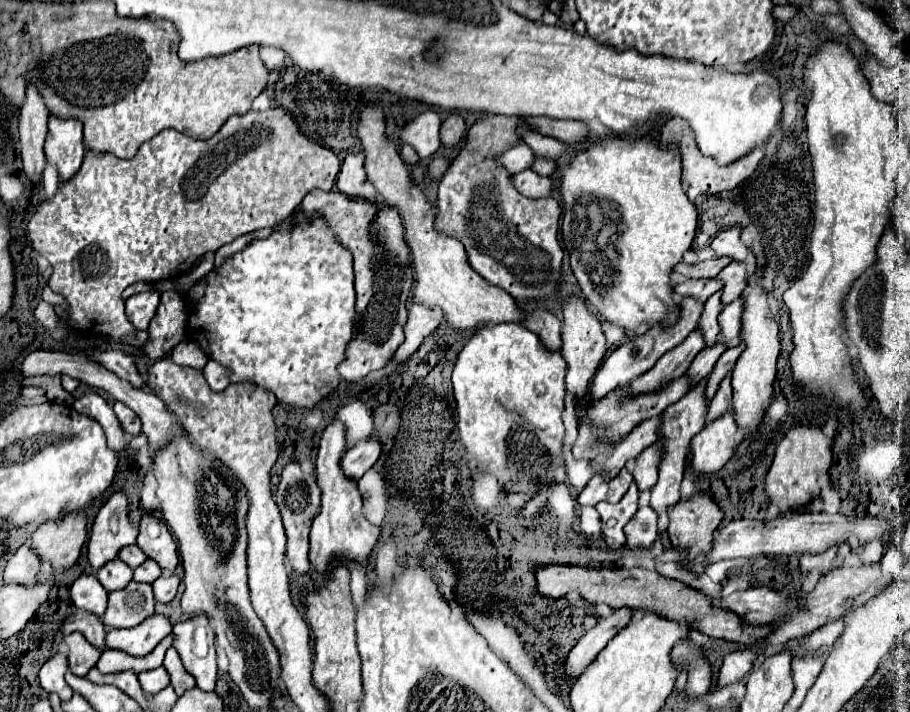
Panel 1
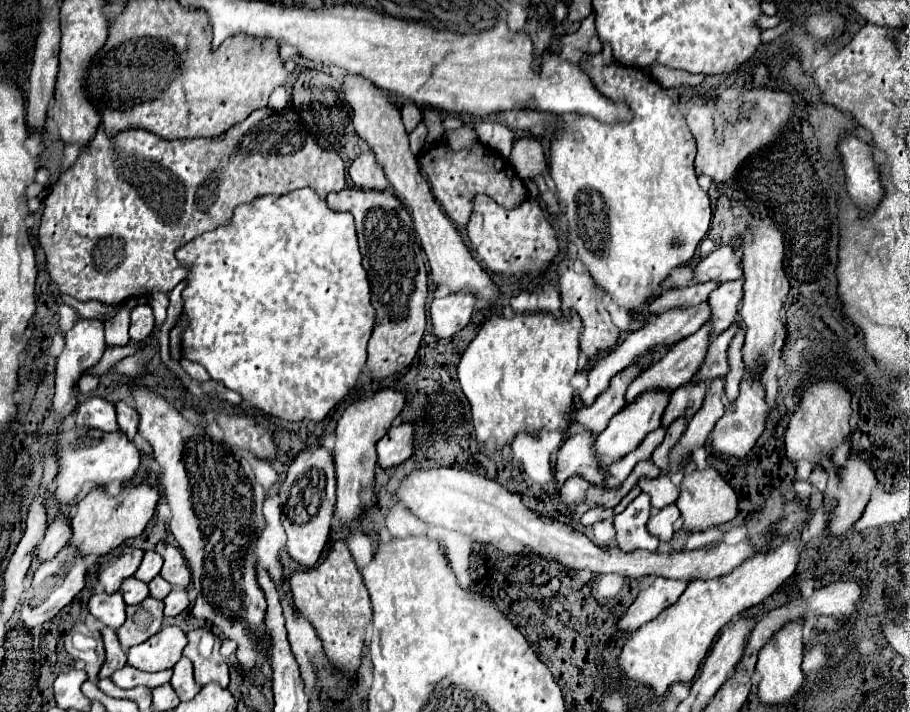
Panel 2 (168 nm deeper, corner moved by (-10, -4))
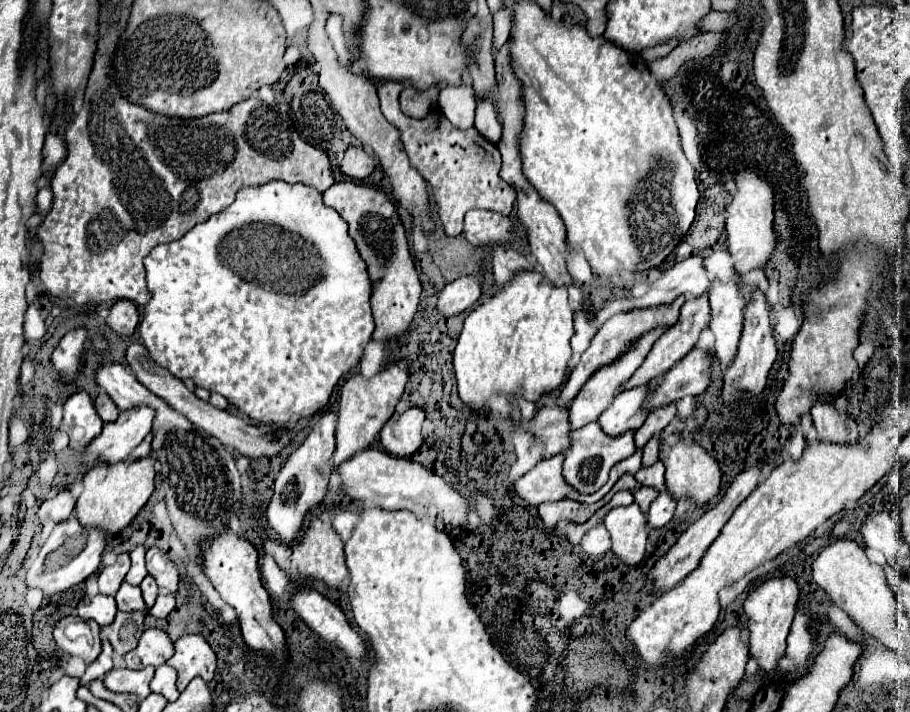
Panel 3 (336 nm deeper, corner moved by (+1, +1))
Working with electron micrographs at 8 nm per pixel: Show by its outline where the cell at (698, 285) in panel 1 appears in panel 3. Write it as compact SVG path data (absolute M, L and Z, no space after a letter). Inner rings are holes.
M661 330L645 334L641 340L637 340L637 344L633 344L633 348L629 348L629 352L625 352L625 356L621 356L621 360L617 360L617 364L611 364L609 368L601 368L599 372L595 372L587 380L587 384L581 388L581 392L577 394L577 398L573 400L573 404L569 408L569 426L571 426L571 430L577 430L577 428L597 420L597 416L613 402L613 398L617 394L617 384L621 384L621 380L629 380L629 376L633 376L633 372L641 366L641 360L645 360L647 352L651 350L651 346L655 344L655 340L659 336L661 336Z

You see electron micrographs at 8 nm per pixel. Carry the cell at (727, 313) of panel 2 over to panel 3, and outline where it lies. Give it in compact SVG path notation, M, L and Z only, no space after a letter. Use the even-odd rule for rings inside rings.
M707 294L699 296L697 300L687 300L687 302L681 306L679 322L677 322L673 328L669 328L669 330L663 332L663 336L653 344L651 352L647 354L645 362L637 368L637 372L635 372L627 382L623 382L623 384L619 386L619 392L631 390L631 388L637 388L637 386L643 386L643 384L649 384L651 380L657 380L657 378L661 378L665 372L669 372L669 368L673 368L685 354L689 354L689 352L695 348L695 344L697 344L697 340L699 340L699 334L701 334L701 330L703 330L707 324L709 324Z

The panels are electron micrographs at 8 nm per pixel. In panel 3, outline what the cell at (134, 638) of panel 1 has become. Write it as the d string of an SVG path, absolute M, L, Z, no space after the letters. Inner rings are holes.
M149 628L143 632L139 646L125 654L125 664L131 670L141 670L145 666L161 666L173 656L173 642L161 628Z

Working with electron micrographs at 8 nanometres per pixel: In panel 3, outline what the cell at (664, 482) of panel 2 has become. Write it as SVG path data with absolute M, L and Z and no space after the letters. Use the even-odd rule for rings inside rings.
M637 488L637 492L633 492L635 496L635 502L641 506L641 512L647 512L653 498L657 498L657 492L659 490L653 490L653 488Z

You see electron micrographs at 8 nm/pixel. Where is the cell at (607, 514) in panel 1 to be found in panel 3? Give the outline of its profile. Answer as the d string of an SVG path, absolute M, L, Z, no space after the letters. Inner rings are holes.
M633 502L629 508L613 508L605 516L605 528L613 540L615 556L627 566L639 566L647 544L647 518Z

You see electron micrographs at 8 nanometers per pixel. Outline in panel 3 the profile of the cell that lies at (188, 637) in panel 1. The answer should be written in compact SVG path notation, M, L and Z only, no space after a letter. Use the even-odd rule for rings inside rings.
M191 634L181 636L175 642L175 654L167 664L177 670L177 688L179 692L183 692L185 686L197 676L209 682L215 674L215 662L215 652L207 644L207 640L201 634Z

